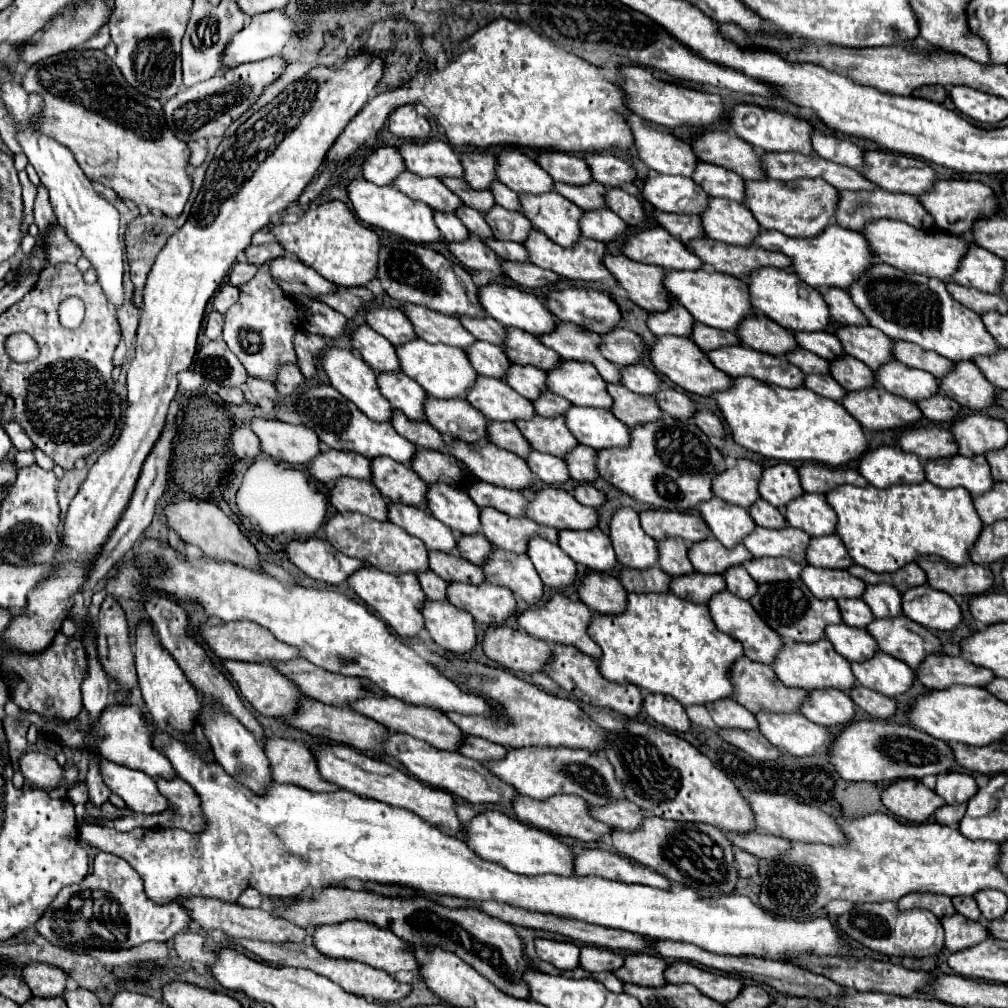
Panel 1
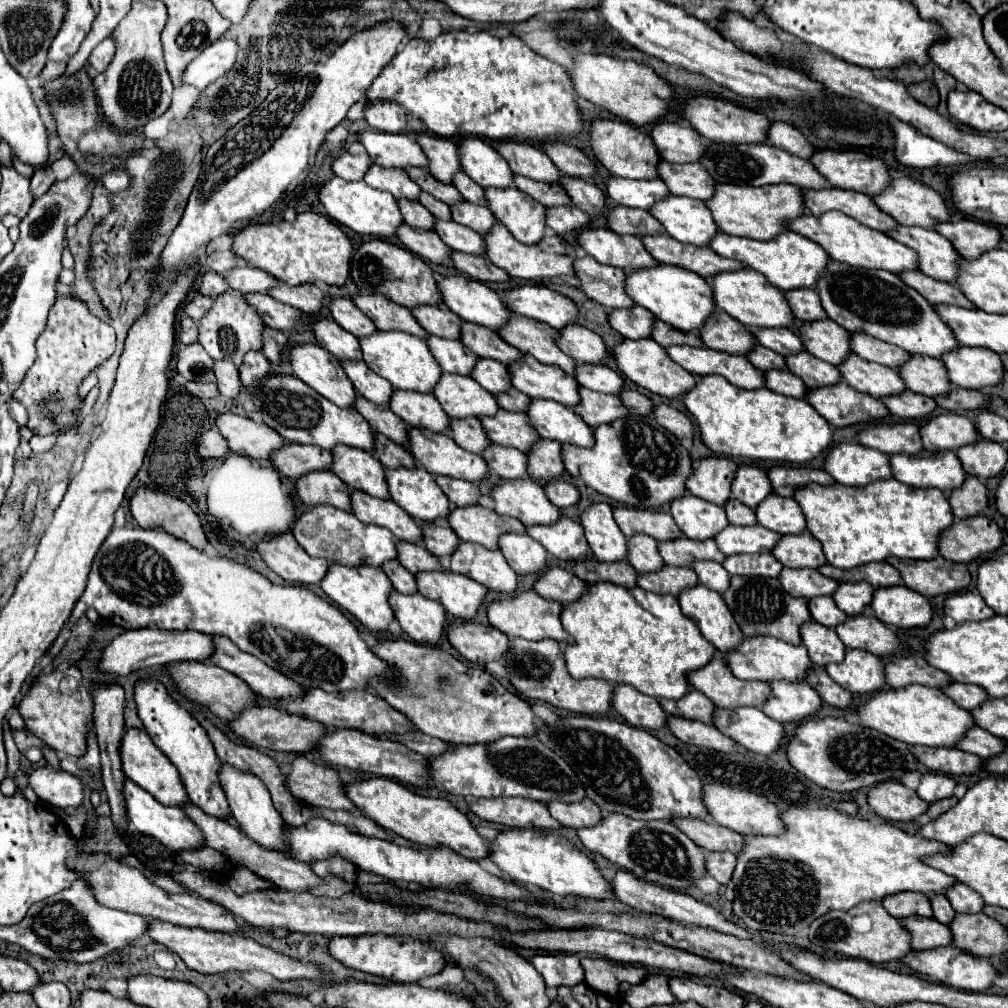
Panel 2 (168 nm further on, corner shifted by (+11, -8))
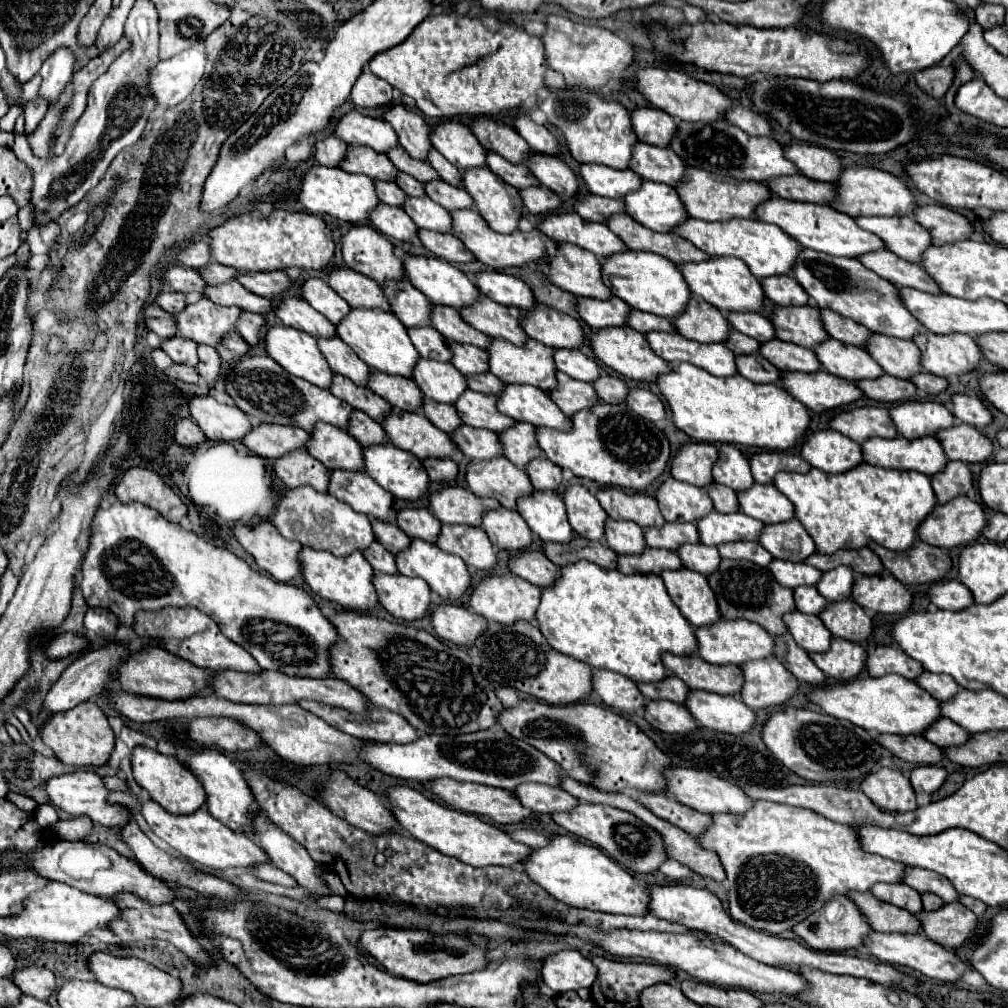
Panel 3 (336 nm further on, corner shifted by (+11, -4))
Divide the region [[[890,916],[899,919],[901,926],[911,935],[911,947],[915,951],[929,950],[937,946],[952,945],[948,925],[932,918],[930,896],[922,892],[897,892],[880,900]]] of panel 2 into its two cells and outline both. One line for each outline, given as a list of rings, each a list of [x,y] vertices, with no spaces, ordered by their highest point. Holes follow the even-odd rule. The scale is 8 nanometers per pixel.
[[[897,892],[896,894],[885,896],[883,900],[880,900],[880,903],[890,916],[897,919],[914,915],[933,916],[930,896],[922,892]]]
[[[914,915],[898,919],[905,931],[911,935],[911,947],[915,951],[952,945],[952,935],[948,925],[941,924],[932,917]]]

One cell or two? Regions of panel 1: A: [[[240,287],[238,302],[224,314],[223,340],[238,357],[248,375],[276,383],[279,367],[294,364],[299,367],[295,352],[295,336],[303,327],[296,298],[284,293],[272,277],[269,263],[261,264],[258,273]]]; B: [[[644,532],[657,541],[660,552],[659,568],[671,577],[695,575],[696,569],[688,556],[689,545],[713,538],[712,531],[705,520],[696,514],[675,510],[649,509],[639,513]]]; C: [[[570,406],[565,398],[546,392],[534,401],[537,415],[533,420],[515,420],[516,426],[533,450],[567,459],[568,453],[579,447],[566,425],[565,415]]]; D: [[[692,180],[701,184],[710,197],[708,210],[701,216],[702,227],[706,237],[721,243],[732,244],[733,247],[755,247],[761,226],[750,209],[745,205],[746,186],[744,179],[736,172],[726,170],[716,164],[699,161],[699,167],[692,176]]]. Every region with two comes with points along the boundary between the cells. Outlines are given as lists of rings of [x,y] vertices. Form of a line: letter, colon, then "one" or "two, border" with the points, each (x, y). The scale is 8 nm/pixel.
A: one
B: two, border (657, 541), (667, 537), (680, 537), (688, 545)
C: two, border (537, 415), (552, 418), (557, 415), (564, 417)
D: two, border (710, 197), (726, 198), (744, 203)

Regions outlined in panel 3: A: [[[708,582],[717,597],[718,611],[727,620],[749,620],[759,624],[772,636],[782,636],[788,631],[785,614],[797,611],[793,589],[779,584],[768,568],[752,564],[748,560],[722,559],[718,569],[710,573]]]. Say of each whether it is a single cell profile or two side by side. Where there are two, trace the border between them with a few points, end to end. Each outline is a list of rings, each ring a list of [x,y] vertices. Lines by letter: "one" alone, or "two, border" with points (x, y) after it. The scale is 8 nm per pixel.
A: one

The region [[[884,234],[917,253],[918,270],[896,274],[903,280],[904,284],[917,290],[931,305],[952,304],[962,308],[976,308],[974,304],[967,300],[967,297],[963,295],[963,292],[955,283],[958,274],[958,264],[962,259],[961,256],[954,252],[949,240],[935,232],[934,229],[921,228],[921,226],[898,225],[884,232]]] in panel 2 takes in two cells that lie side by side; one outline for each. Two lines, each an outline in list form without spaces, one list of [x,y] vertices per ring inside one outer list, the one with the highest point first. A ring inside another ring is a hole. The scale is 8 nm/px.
[[[898,225],[884,234],[917,253],[918,271],[934,280],[955,283],[961,256],[954,252],[949,240],[934,229]]]
[[[906,271],[896,274],[904,284],[914,288],[929,302],[935,304],[952,304],[962,308],[976,308],[974,304],[967,300],[957,283],[947,283],[942,280],[934,280],[926,276],[921,271]]]

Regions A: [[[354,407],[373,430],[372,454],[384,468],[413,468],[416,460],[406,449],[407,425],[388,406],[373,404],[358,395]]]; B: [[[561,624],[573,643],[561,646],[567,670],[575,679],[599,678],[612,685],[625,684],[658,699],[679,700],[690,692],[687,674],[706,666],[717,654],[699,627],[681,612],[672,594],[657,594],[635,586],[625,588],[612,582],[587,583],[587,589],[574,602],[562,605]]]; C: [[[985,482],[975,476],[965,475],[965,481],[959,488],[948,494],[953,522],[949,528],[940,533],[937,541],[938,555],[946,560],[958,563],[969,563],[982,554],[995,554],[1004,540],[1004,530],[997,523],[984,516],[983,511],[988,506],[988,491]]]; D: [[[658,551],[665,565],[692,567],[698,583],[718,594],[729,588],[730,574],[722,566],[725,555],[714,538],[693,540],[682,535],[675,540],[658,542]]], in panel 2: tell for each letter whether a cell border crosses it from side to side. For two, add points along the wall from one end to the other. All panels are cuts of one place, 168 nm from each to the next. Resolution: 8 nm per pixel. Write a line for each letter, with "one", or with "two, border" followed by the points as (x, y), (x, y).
A: two, border (373, 431), (379, 431), (395, 442), (405, 445)
B: one
C: two, border (982, 513), (964, 518), (954, 518)
D: two, border (721, 563), (709, 559), (697, 559), (692, 566)

